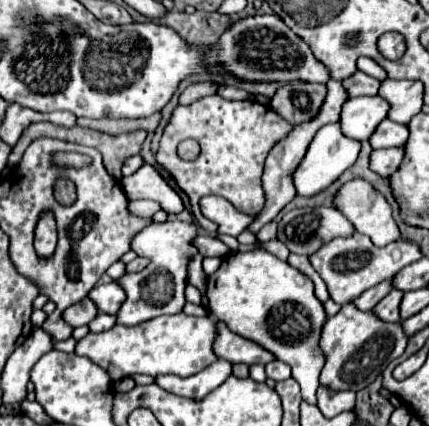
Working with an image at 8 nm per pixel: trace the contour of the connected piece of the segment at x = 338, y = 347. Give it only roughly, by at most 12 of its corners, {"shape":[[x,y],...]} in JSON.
{"shape":[[354,303],[322,329],[320,383],[360,391],[406,349],[402,323]]}

